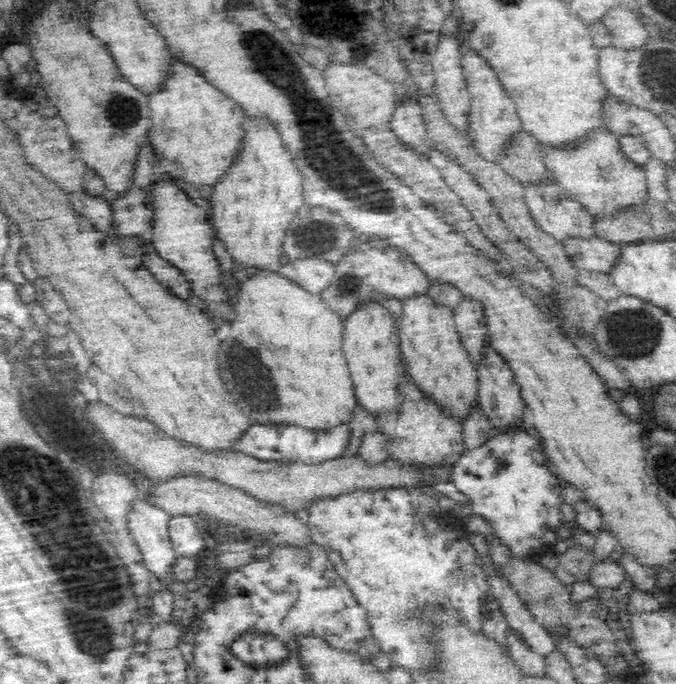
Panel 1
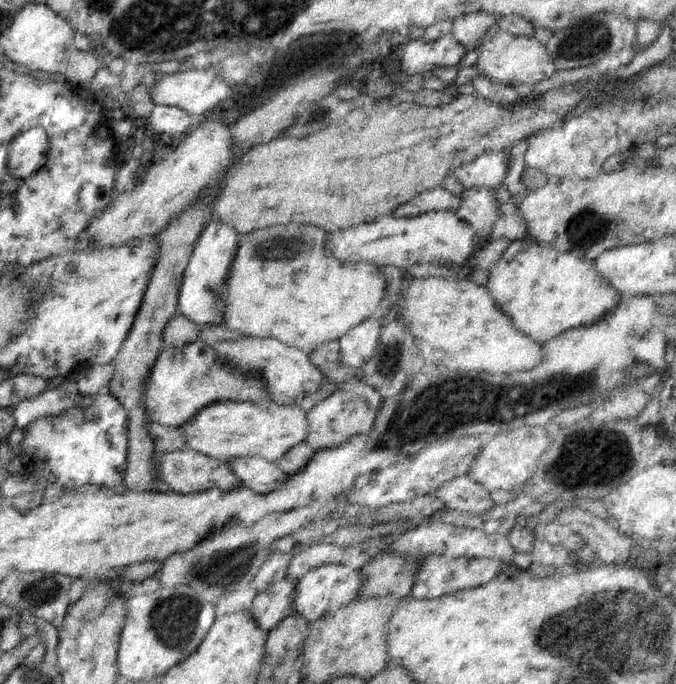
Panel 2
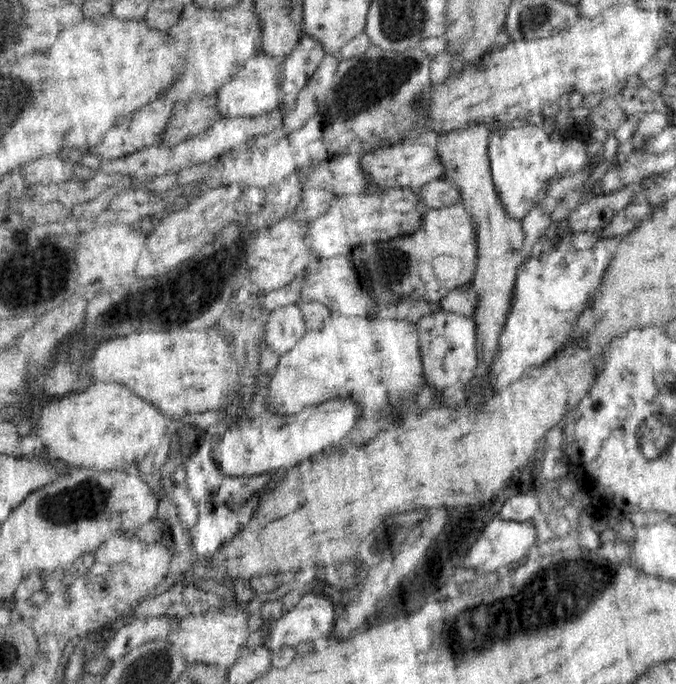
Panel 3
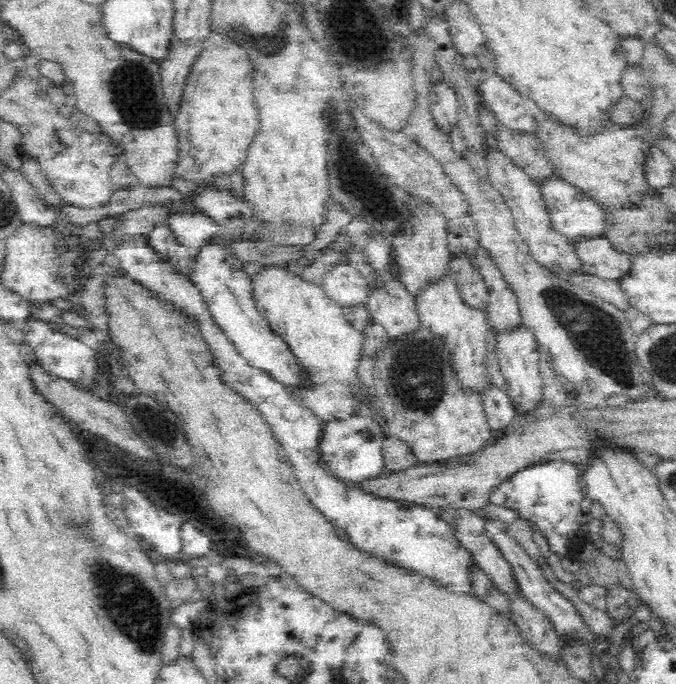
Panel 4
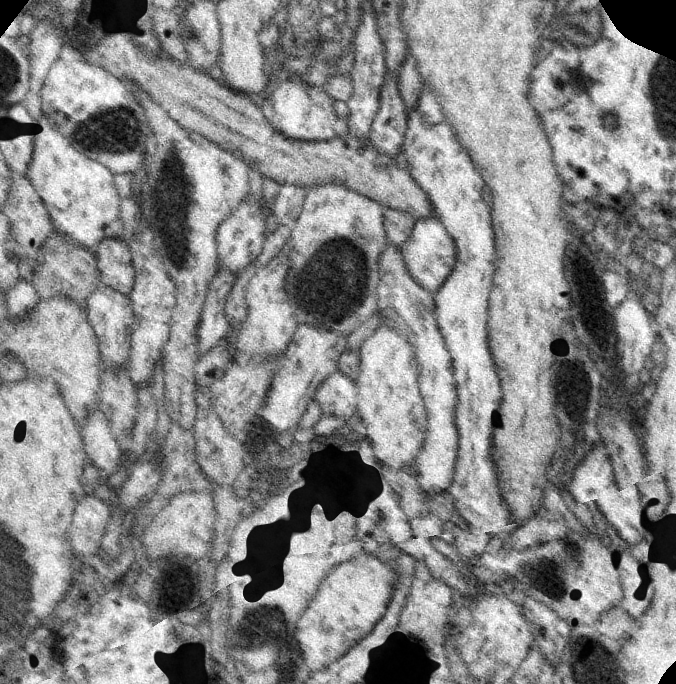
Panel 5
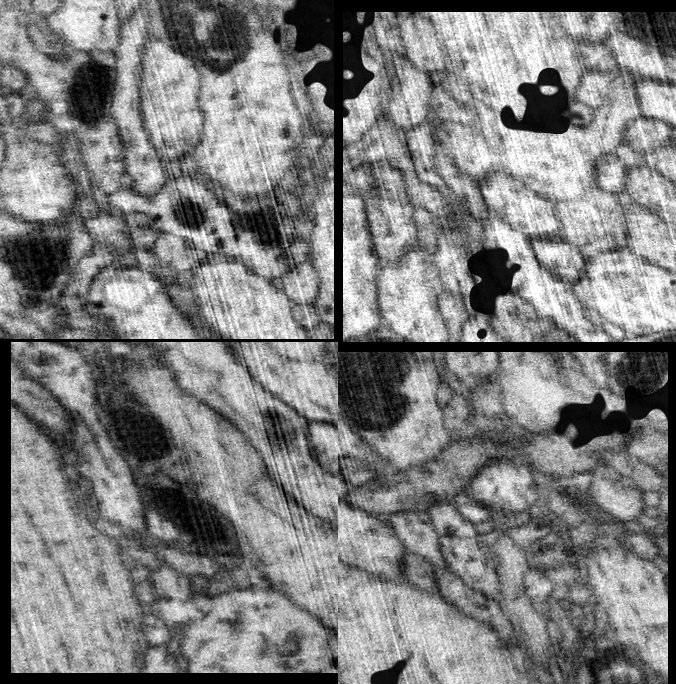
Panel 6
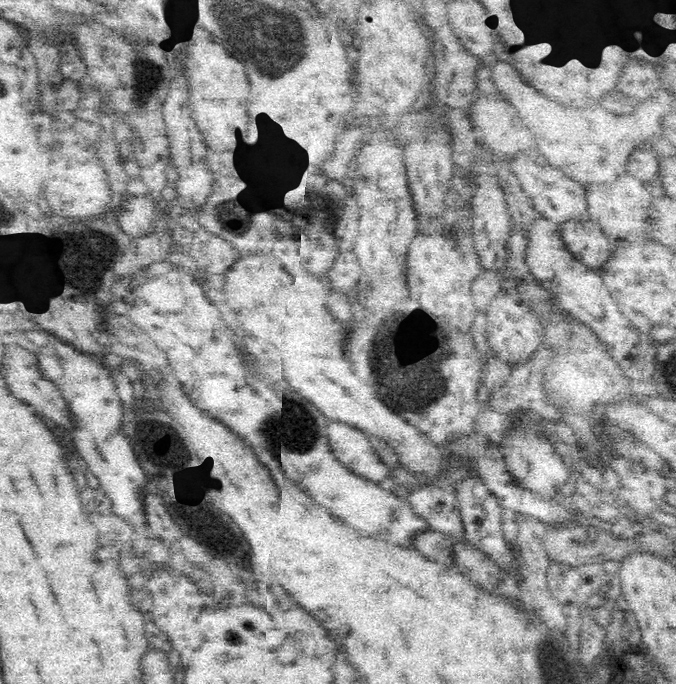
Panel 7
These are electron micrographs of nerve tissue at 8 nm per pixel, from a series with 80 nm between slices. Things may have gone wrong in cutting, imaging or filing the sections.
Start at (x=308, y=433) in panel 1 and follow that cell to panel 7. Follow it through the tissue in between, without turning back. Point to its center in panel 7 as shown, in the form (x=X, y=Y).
(x=349, y=445)

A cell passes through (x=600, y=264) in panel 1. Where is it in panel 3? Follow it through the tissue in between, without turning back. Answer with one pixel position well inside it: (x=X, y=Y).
(x=295, y=70)

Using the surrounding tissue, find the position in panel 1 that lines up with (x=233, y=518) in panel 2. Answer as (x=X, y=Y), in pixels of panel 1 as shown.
(x=521, y=318)

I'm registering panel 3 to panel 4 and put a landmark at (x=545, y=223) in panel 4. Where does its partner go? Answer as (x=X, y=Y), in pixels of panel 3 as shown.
(x=251, y=120)

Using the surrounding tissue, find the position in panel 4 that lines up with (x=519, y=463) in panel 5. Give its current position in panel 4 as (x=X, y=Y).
(x=157, y=339)

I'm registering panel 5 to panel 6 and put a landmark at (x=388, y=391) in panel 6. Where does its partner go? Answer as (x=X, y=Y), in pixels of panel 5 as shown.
(x=323, y=267)

